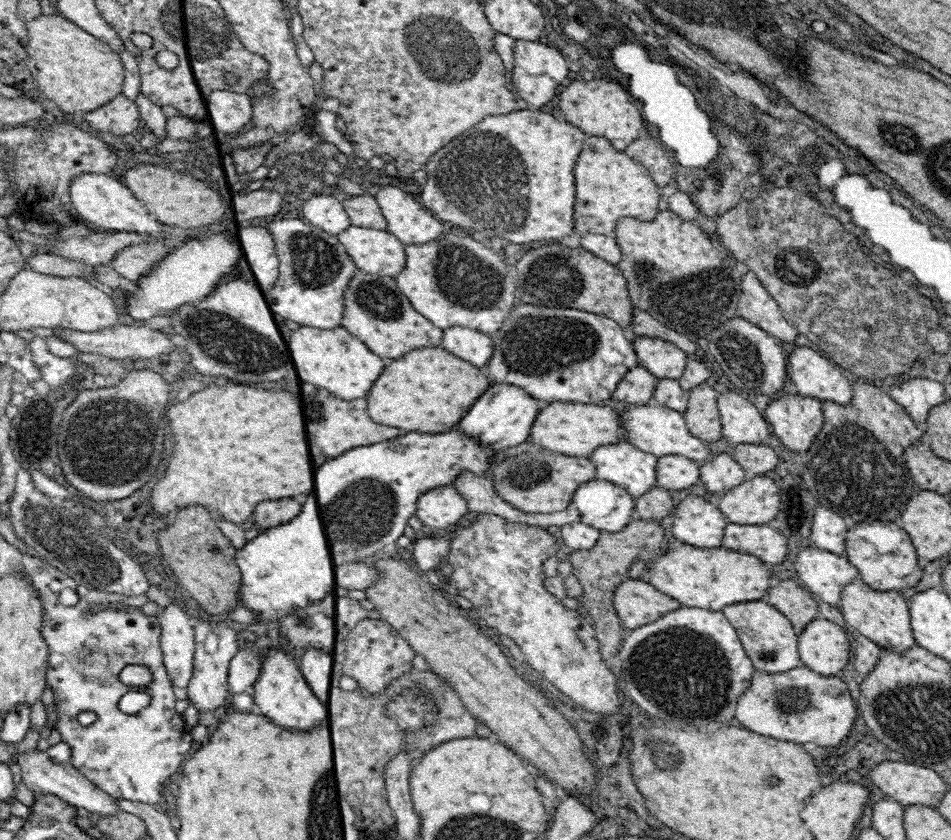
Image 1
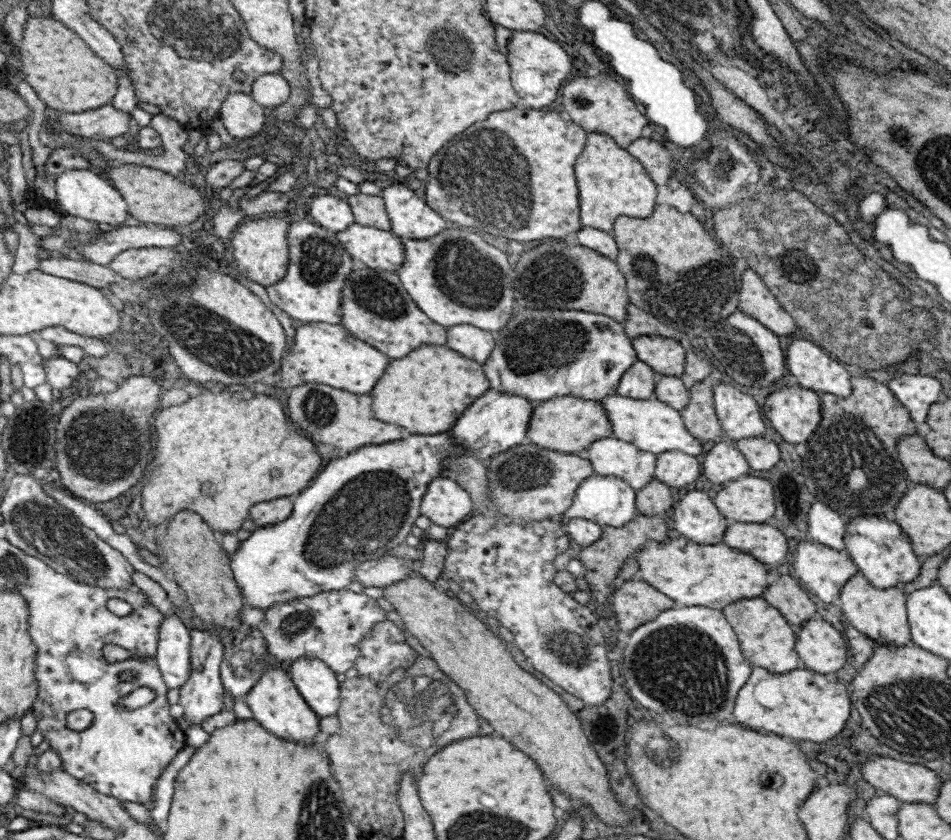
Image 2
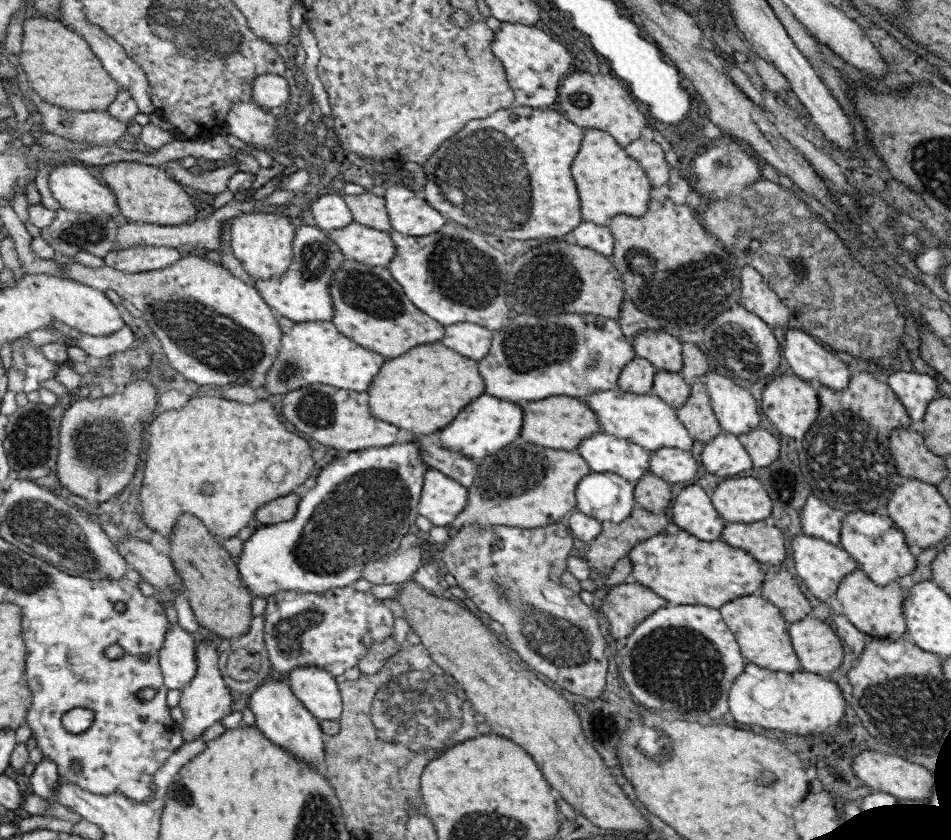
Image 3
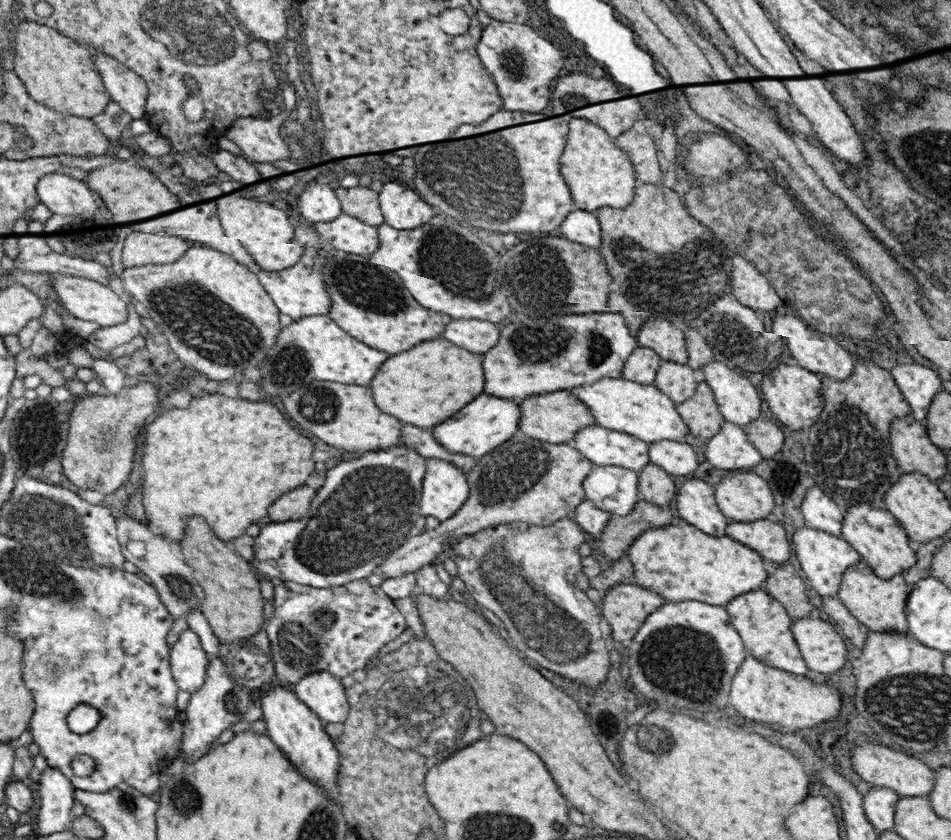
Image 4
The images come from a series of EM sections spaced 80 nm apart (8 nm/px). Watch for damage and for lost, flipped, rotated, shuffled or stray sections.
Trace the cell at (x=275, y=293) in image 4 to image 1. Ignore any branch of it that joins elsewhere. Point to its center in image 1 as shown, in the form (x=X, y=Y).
(x=317, y=268)

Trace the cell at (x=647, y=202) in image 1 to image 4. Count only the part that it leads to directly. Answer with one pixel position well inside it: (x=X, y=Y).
(x=600, y=175)

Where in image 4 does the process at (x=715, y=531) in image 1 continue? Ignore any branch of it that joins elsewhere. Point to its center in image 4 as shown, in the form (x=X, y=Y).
(x=695, y=503)

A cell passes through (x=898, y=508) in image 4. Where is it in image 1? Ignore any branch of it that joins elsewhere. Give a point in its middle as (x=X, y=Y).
(x=935, y=529)

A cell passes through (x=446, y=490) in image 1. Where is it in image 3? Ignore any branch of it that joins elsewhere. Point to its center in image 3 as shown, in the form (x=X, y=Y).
(x=444, y=499)

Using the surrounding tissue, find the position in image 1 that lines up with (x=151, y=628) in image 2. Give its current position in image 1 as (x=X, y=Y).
(x=157, y=627)

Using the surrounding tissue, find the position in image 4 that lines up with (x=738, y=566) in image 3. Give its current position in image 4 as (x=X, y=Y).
(x=745, y=565)

